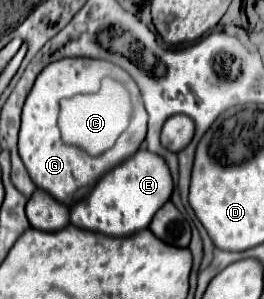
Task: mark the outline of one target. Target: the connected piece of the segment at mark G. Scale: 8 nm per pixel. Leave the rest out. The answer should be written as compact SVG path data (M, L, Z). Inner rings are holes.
M64 58L58 62L48 64L36 78L34 88L30 90L24 110L22 110L22 128L20 128L20 140L18 140L18 152L20 158L24 160L24 166L32 178L32 182L46 190L48 194L52 194L58 202L72 206L76 202L76 192L82 190L84 186L94 186L100 176L104 176L104 172L112 170L114 166L118 166L120 162L124 162L126 158L130 158L132 154L136 154L136 150L140 148L140 144L144 142L146 136L146 122L148 122L148 114L142 106L140 100L140 92L138 86L134 84L132 76L128 76L128 72L124 72L124 68L108 62L108 60L92 60L92 58ZM104 76L112 76L116 80L124 80L132 100L134 100L134 116L130 126L122 132L120 140L114 144L114 148L110 148L108 152L104 152L102 156L86 156L86 152L82 152L76 146L68 146L60 140L60 130L58 130L58 110L60 110L60 100L68 100L78 94L90 94L96 92L96 86L100 86L100 80Z

